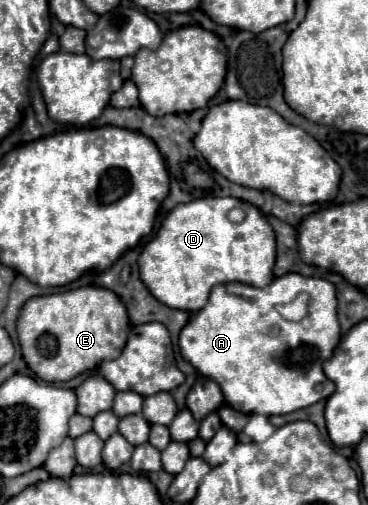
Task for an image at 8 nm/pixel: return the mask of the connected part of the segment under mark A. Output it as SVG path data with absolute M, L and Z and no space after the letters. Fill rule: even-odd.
M288 273L264 287L248 287L238 283L216 285L210 291L208 303L204 309L192 315L188 325L180 331L180 355L196 367L196 371L208 379L216 379L224 393L226 403L240 413L260 413L260 415L286 415L296 409L310 407L322 399L328 399L334 391L334 383L324 375L322 361L332 355L340 343L340 323L336 315L336 291L334 285L326 279L304 277L298 273ZM300 293L308 295L308 315L302 317L302 323L286 323L286 319L276 311L282 303L290 303ZM304 345L310 353L304 351Z

